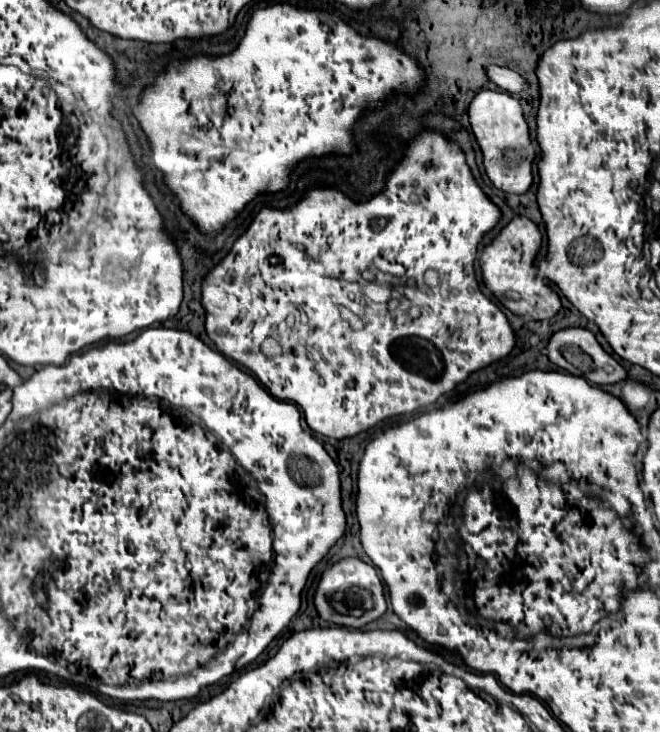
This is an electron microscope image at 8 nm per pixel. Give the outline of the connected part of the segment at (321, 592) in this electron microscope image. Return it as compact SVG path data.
M341 558L321 574L313 594L313 604L319 618L325 622L345 628L363 628L387 610L383 588L383 580L377 576L377 570L371 564L363 562L361 558Z

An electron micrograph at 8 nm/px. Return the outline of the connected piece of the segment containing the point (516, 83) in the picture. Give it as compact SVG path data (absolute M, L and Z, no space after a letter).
M489 66L487 78L505 92L521 92L523 86L527 86L527 82L517 72L503 66Z

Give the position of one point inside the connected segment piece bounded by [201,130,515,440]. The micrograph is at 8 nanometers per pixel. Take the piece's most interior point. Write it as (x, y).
(281, 279)

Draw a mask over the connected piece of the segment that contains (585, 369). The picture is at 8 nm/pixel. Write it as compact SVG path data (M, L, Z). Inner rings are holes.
M565 328L565 330L555 332L551 336L549 344L547 344L547 358L555 366L567 370L573 376L583 376L591 384L605 386L605 384L615 384L615 382L621 382L621 380L627 378L627 372L623 370L623 366L615 358L611 358L599 346L599 342L595 340L595 336L589 330L585 330L585 328Z

